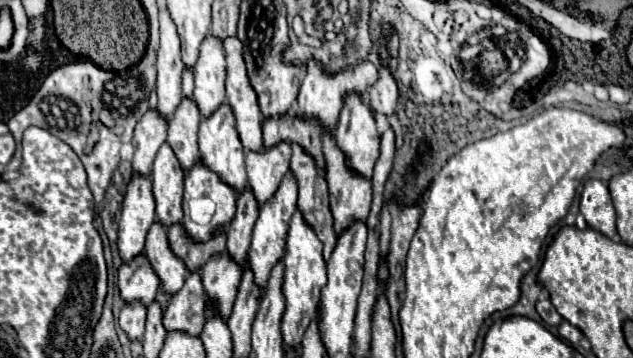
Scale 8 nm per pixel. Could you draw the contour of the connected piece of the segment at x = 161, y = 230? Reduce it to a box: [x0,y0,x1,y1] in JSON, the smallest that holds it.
[146,222,188,294]

